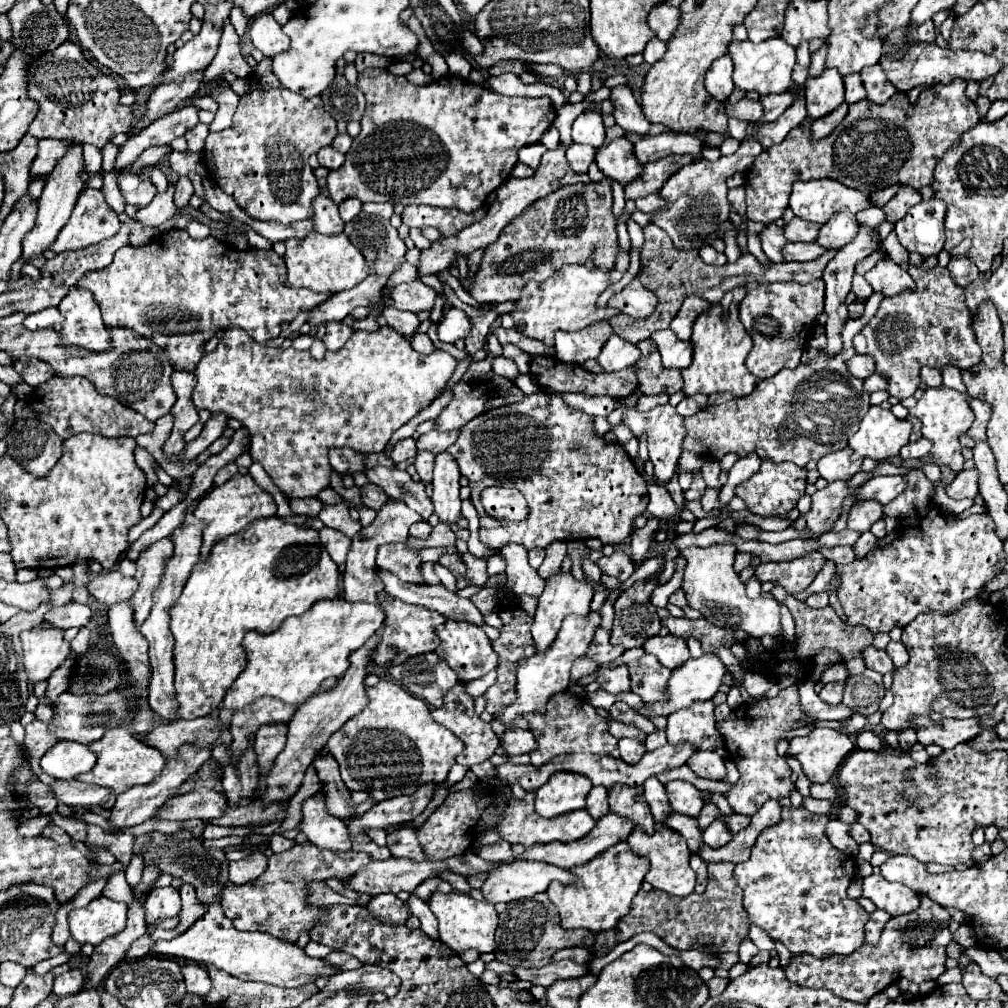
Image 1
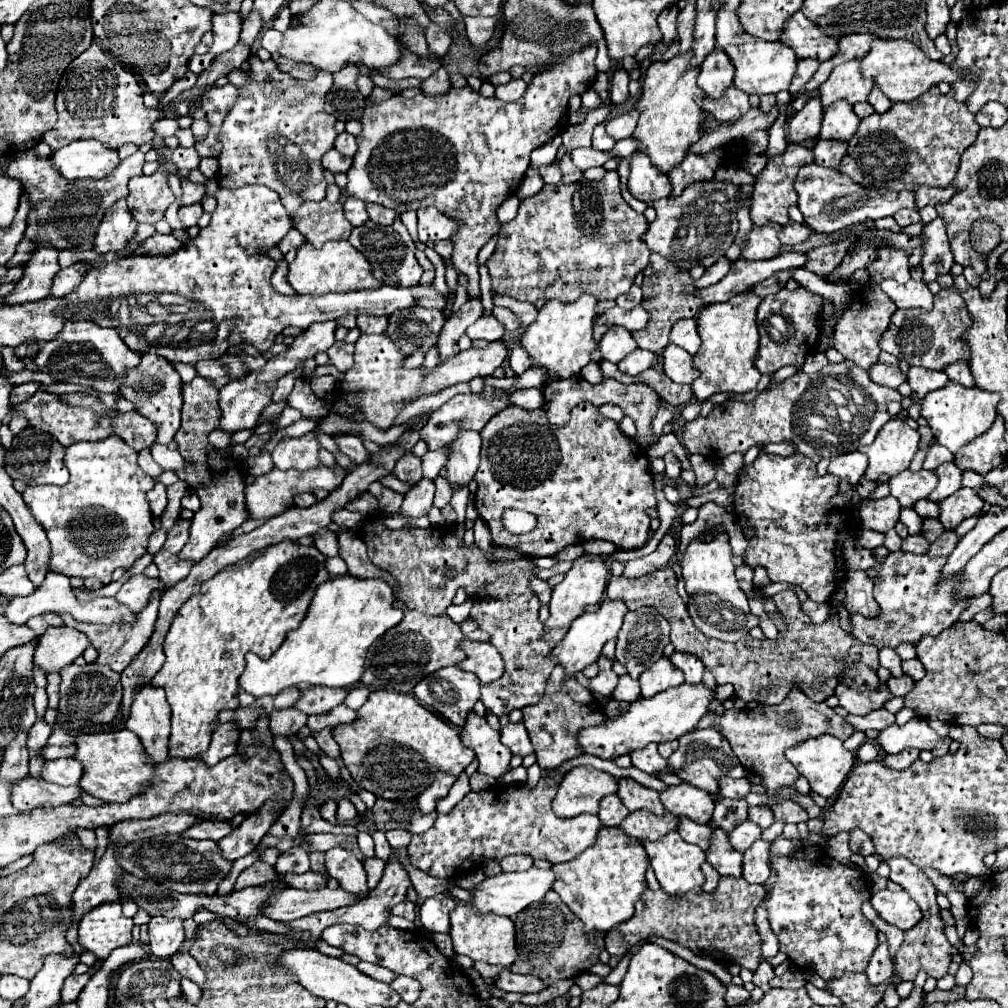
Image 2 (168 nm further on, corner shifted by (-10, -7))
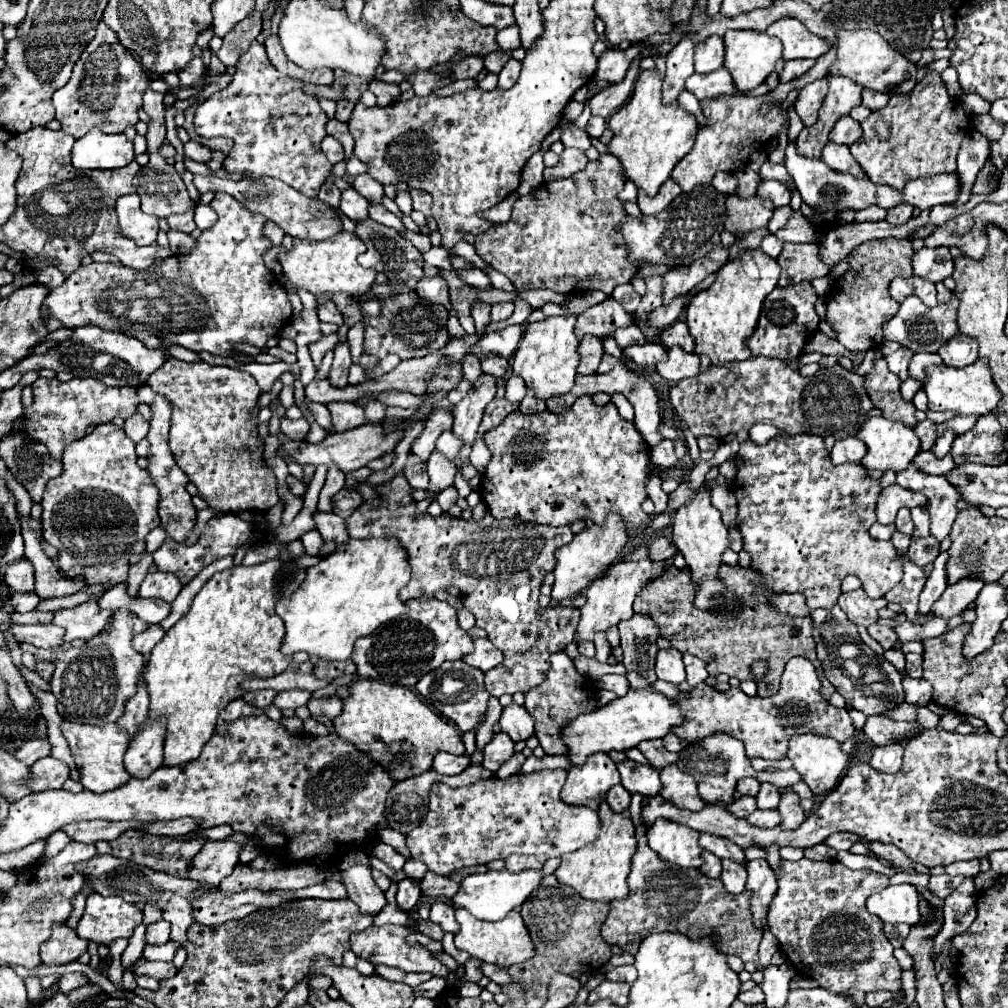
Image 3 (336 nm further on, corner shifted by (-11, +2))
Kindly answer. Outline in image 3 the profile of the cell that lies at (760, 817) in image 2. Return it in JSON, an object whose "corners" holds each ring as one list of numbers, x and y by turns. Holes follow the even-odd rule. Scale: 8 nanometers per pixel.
{"corners":[[761,783,761,789,757,793,757,807,759,809,777,809,781,801,779,787,773,783]]}

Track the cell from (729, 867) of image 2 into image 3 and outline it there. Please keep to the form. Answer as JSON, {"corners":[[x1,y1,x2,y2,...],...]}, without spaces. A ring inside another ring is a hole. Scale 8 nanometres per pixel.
{"corners":[[723,859,721,881,723,881,723,887,727,889,727,893,731,893,731,895,739,895,739,893,743,893,743,889,745,889,747,871,745,871,743,865,737,865,735,861]]}

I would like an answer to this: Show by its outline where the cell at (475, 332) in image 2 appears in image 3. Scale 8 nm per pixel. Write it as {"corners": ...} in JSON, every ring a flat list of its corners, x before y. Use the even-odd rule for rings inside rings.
{"corners":[[497,303,491,309,491,321,507,319,507,317,511,317,511,313,513,313,513,303]]}

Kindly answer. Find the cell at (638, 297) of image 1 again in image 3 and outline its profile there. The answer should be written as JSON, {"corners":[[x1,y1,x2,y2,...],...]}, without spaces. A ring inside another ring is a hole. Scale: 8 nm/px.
{"corners":[[613,297,589,307,587,311,583,311,581,315,577,315,577,323,575,323,575,331,579,341,585,335,593,335,597,339,605,339,605,337,613,337,615,329,619,327,629,327,633,323,631,313,627,313]]}

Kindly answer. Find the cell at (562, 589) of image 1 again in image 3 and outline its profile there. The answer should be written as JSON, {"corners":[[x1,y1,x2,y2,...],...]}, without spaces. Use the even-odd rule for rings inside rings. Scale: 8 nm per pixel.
{"corners":[[609,513,603,525,591,525,591,527,585,527,581,533,577,533,571,543,557,549,557,555,555,555,557,563,553,569,555,583,553,583,551,597,555,601,563,601,573,593,581,593,583,589,587,589,597,577,597,573,603,573,609,565,613,565,623,555,627,537,629,537,627,523,617,513]]}

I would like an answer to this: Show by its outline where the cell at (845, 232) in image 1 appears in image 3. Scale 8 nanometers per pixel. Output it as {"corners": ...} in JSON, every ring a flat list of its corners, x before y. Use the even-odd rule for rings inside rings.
{"corners":[[785,243,777,261,781,265,779,287,829,275,829,269,825,269,825,263,819,257,817,243]]}

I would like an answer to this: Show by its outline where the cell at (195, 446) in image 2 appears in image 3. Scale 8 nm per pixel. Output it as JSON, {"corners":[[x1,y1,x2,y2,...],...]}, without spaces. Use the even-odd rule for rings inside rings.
{"corners":[[169,359,153,377,149,377,147,385,163,395,171,403,171,435,169,447,171,453,189,477,191,483,199,489,199,497,205,499,211,507,227,511,269,511,279,503,277,483,273,471,267,467,263,459,263,441,257,433,257,413,259,413,259,385,257,381,241,369,229,369,219,365,209,365,205,361,177,361]]}

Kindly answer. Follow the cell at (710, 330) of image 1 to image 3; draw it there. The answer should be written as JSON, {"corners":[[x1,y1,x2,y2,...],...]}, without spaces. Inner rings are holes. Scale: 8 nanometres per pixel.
{"corners":[[743,249,735,259,729,259,719,271,717,279,707,291,697,293,687,309,689,333,695,337,695,353,711,357,713,365,731,365,751,357,745,339,757,325,763,299,777,287,781,267,777,259,765,255,761,249]]}

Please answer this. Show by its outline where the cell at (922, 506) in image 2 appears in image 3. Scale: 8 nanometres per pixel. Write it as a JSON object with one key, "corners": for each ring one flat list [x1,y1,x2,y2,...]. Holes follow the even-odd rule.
{"corners":[[889,485,881,491,879,503,877,503,877,521,883,525,889,525,895,521,895,515,901,507,913,509,923,507,927,503,927,497,921,493,913,493,909,489,903,489,899,485]]}

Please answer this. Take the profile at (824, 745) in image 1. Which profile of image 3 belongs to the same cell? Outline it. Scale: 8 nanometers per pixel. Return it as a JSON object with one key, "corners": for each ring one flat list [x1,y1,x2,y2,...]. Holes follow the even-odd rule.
{"corners":[[813,733,793,735,787,757,817,797,827,795,837,785,847,765,847,755,837,741]]}

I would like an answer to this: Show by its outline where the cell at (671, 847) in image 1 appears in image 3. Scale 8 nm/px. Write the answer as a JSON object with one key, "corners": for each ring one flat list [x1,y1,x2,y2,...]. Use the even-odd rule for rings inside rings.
{"corners":[[657,819,649,833,649,847,669,863,681,867,699,867,703,849,699,847,699,833,669,819]]}

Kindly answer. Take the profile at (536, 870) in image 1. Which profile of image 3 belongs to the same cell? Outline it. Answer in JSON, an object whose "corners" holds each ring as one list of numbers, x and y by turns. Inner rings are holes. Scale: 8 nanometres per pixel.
{"corners":[[507,869,503,871,485,871,485,873,473,873,467,875,459,891,451,899,451,907,455,909,467,909,473,917,481,921,501,921,509,911,519,907,533,889,537,889,543,873,541,871,523,871,523,873,509,873]]}

